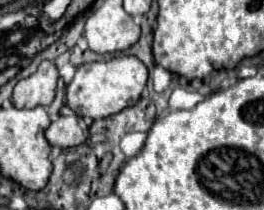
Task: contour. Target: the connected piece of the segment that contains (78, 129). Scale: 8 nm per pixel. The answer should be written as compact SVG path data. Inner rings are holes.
M67 115L67 117L59 117L57 121L53 121L49 129L45 131L45 137L51 147L69 149L69 147L81 145L89 137L89 133L81 117Z

